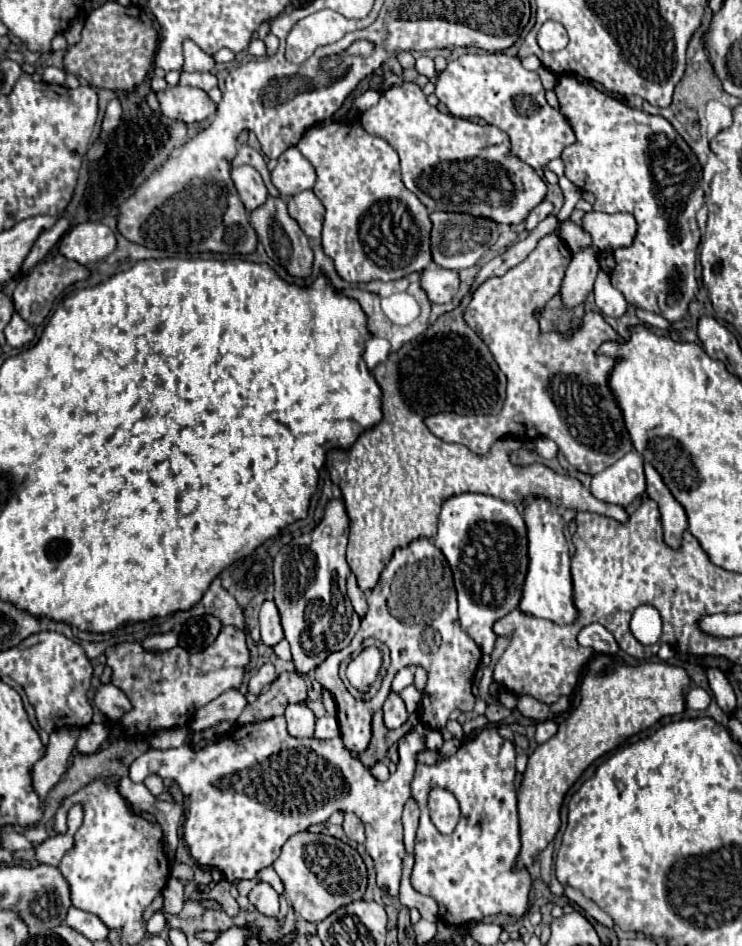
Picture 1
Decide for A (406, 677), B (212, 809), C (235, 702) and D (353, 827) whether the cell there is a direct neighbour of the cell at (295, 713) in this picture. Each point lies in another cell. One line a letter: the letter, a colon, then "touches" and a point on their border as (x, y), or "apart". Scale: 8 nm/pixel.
A: apart
B: touches (291, 734)
C: apart
D: apart

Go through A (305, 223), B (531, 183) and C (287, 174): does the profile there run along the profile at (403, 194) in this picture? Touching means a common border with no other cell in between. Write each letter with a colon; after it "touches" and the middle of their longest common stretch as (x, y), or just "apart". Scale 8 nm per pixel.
A: touches (324, 209)
B: touches (399, 164)
C: touches (310, 164)

